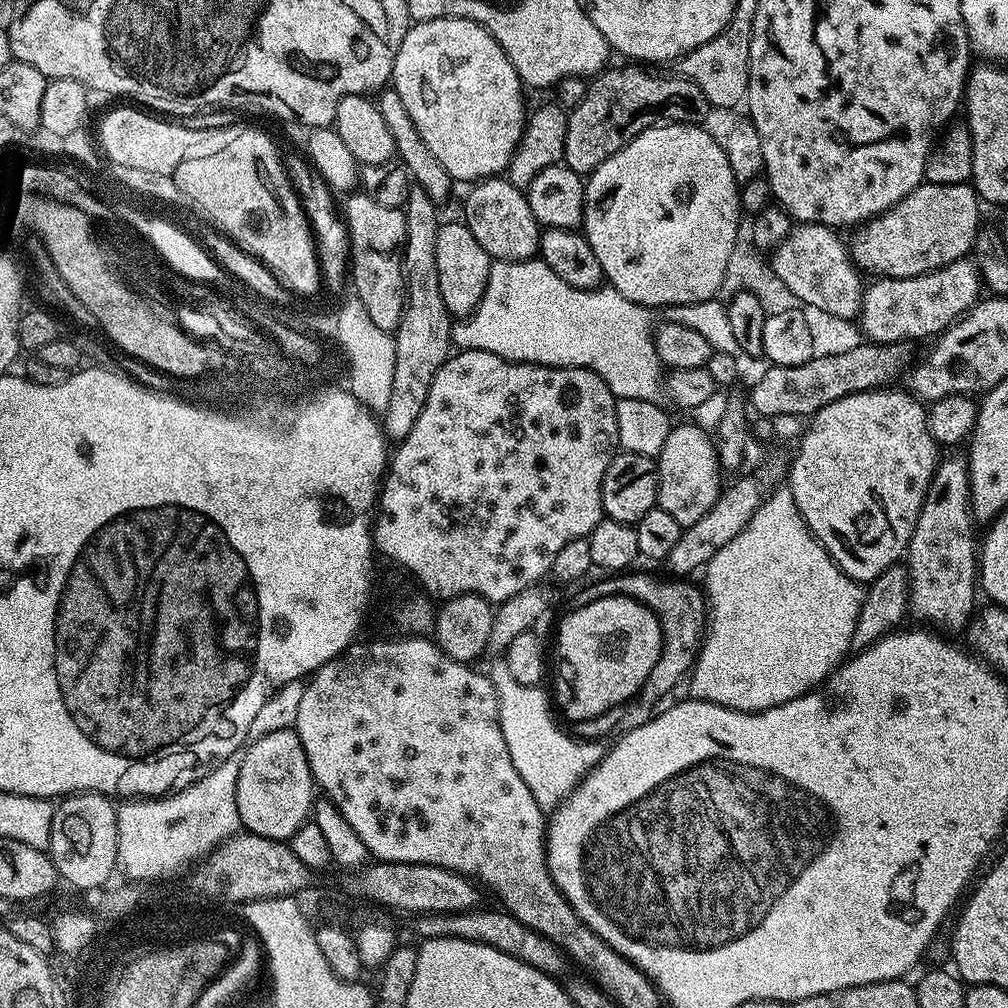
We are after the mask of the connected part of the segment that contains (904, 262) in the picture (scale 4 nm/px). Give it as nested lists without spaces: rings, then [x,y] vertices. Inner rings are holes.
[[[921,183],[888,212],[867,221],[859,229],[850,251],[857,268],[877,277],[910,278],[933,272],[955,260],[965,259],[973,251],[980,221],[982,201],[971,183]]]

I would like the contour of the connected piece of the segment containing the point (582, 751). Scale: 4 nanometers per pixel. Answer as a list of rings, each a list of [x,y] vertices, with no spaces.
[[[496,662],[490,669],[490,675],[498,694],[500,725],[508,743],[510,758],[518,774],[522,774],[522,782],[530,786],[530,794],[534,794],[538,806],[545,810],[555,810],[600,763],[606,751],[605,745],[600,745],[603,744],[600,742],[585,742],[575,735],[567,736],[556,725],[557,717],[550,707],[549,693],[547,696],[543,692],[545,689],[540,686],[531,688],[514,682],[514,677],[510,675],[510,666]]]

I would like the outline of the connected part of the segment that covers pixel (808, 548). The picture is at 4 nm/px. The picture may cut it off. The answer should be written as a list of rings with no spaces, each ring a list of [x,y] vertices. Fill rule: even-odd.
[[[780,486],[769,492],[765,496],[762,506],[758,506],[758,514],[754,514],[754,518],[750,518],[750,522],[744,527],[742,534],[738,534],[738,538],[730,538],[730,542],[726,542],[726,546],[722,546],[722,550],[718,550],[718,554],[714,554],[714,558],[710,558],[703,576],[702,588],[706,593],[710,619],[707,621],[706,635],[698,649],[696,663],[690,673],[691,695],[695,699],[709,700],[712,704],[720,704],[723,708],[733,708],[739,712],[765,712],[774,706],[782,706],[814,688],[819,688],[827,680],[829,674],[840,667],[849,655],[851,635],[854,634],[859,611],[862,610],[865,589],[862,587],[861,581],[851,580],[833,562],[832,555],[809,532],[798,506],[794,502],[791,488]]]

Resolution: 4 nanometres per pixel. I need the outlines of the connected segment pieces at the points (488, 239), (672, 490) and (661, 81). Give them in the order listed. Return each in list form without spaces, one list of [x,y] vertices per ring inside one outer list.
[[[489,178],[469,187],[472,189],[464,200],[463,223],[468,225],[470,234],[478,238],[478,246],[482,246],[493,261],[533,259],[540,250],[542,226],[530,210],[527,195],[504,179],[508,178]]]
[[[677,423],[670,428],[669,437],[656,460],[656,470],[660,473],[656,495],[658,507],[671,514],[681,529],[689,528],[708,513],[718,502],[722,491],[720,460],[716,457],[713,437],[709,433],[708,436],[696,424]]]
[[[644,66],[628,67],[632,68],[609,67],[599,73],[589,83],[582,102],[571,105],[566,138],[562,142],[562,163],[579,176],[587,177],[610,154],[618,154],[622,146],[642,134],[642,130],[667,124],[703,125],[710,113],[706,94],[685,76],[659,76],[647,72]]]

